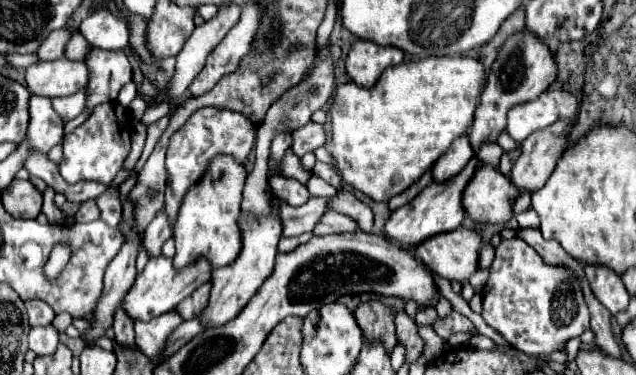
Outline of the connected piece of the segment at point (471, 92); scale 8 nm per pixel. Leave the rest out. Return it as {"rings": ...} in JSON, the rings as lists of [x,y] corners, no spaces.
{"rings":[[[424,57],[388,67],[374,87],[358,87],[352,81],[334,87],[330,119],[332,119],[332,147],[330,153],[342,171],[342,177],[354,189],[370,195],[374,201],[390,201],[400,191],[408,189],[448,147],[452,141],[468,131],[480,91],[484,89],[486,69],[474,57]]]}

